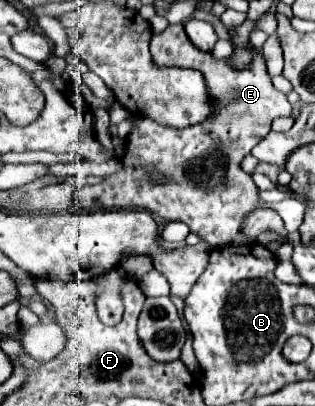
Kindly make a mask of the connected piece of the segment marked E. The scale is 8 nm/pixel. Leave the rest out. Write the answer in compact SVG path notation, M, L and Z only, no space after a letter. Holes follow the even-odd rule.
M182 24L168 26L164 32L154 34L150 42L150 52L156 62L162 62L162 58L180 58L180 64L184 68L194 68L200 70L208 88L208 98L212 102L212 114L194 126L188 128L166 128L162 124L156 124L154 120L136 120L136 126L126 138L126 152L120 156L122 170L106 176L104 182L96 186L86 186L84 192L76 192L76 202L82 208L92 208L92 206L104 206L104 208L144 208L148 212L158 214L164 220L170 222L184 222L190 232L200 234L204 242L210 246L228 246L228 244L250 244L256 240L248 240L246 236L240 234L242 228L242 216L250 210L256 208L258 194L252 178L242 172L240 160L250 154L250 150L270 132L270 122L278 116L290 116L290 102L282 92L278 92L270 84L266 60L260 50L252 50L252 60L244 68L236 68L230 58L216 60L212 52L204 52L196 48L190 38L184 32ZM146 166L154 166L156 178L146 174Z

